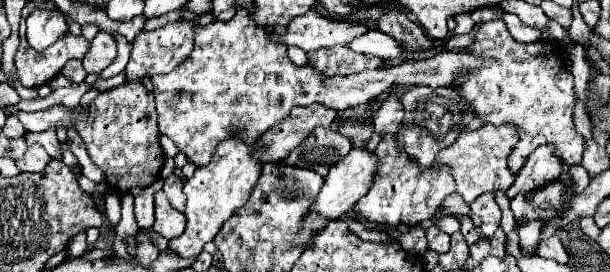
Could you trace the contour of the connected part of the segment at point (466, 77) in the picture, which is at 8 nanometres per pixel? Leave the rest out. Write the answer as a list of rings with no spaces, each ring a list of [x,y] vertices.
[[[503,20],[485,22],[475,32],[473,44],[467,46],[469,54],[483,60],[481,66],[475,72],[459,72],[451,84],[471,104],[471,112],[481,118],[483,124],[511,124],[517,128],[519,140],[507,162],[513,174],[517,174],[525,166],[529,154],[543,144],[553,146],[563,164],[581,162],[585,144],[573,124],[577,102],[573,74],[559,50],[552,50],[552,44],[541,40],[530,44],[517,42]]]

